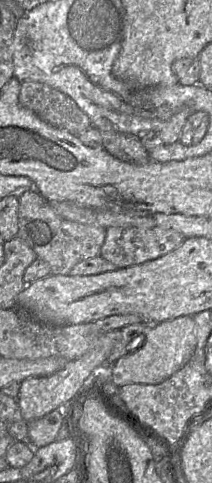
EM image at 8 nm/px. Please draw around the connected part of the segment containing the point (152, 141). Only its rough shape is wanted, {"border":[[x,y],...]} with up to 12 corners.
{"border":[[182,109],[136,136],[147,151],[179,141],[192,113]]}

